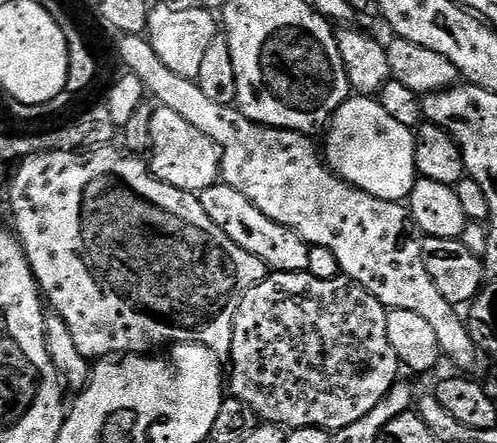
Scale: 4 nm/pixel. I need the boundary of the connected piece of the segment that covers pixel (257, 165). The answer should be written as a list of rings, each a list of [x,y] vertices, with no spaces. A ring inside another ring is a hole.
[[[124,34],[117,39],[118,41],[118,58],[126,65],[125,69],[129,73],[135,74],[137,78],[142,82],[142,87],[146,89],[147,95],[158,106],[167,106],[172,108],[172,112],[176,112],[180,116],[184,116],[184,120],[188,120],[188,124],[192,124],[192,128],[200,128],[200,132],[204,132],[204,136],[208,136],[219,146],[222,150],[222,173],[220,175],[221,181],[227,186],[236,188],[236,192],[240,192],[240,196],[248,196],[248,200],[252,200],[252,204],[256,204],[256,208],[260,208],[260,212],[264,212],[264,216],[268,216],[268,220],[276,220],[276,224],[284,224],[290,230],[295,230],[303,240],[309,242],[311,246],[323,246],[328,248],[328,252],[332,252],[332,256],[336,256],[338,261],[339,271],[345,277],[349,278],[350,281],[355,282],[357,286],[362,287],[363,291],[367,295],[370,294],[379,302],[380,305],[386,306],[390,310],[407,310],[408,312],[417,312],[418,315],[424,316],[424,320],[428,320],[428,325],[436,331],[436,340],[440,340],[440,348],[442,349],[443,355],[447,359],[451,358],[456,365],[459,366],[459,371],[462,372],[474,372],[478,366],[478,358],[480,359],[480,351],[478,345],[472,340],[470,335],[470,327],[464,321],[460,315],[459,307],[453,306],[448,300],[444,300],[444,296],[440,296],[440,292],[436,288],[436,284],[432,284],[432,276],[428,272],[426,267],[426,257],[422,255],[422,238],[420,237],[420,231],[414,219],[410,216],[410,211],[403,203],[400,202],[389,202],[388,200],[380,200],[376,196],[372,196],[368,192],[364,192],[360,188],[356,188],[352,184],[348,184],[340,177],[339,174],[334,173],[330,169],[323,151],[313,142],[309,133],[300,130],[281,130],[275,126],[261,126],[259,122],[250,122],[248,116],[244,116],[242,111],[238,109],[237,105],[225,106],[224,104],[212,104],[209,96],[204,96],[204,92],[200,92],[197,81],[192,78],[185,78],[180,76],[180,72],[171,72],[164,65],[164,60],[160,60],[160,56],[156,56],[156,51],[152,49],[150,39],[140,34]]]

